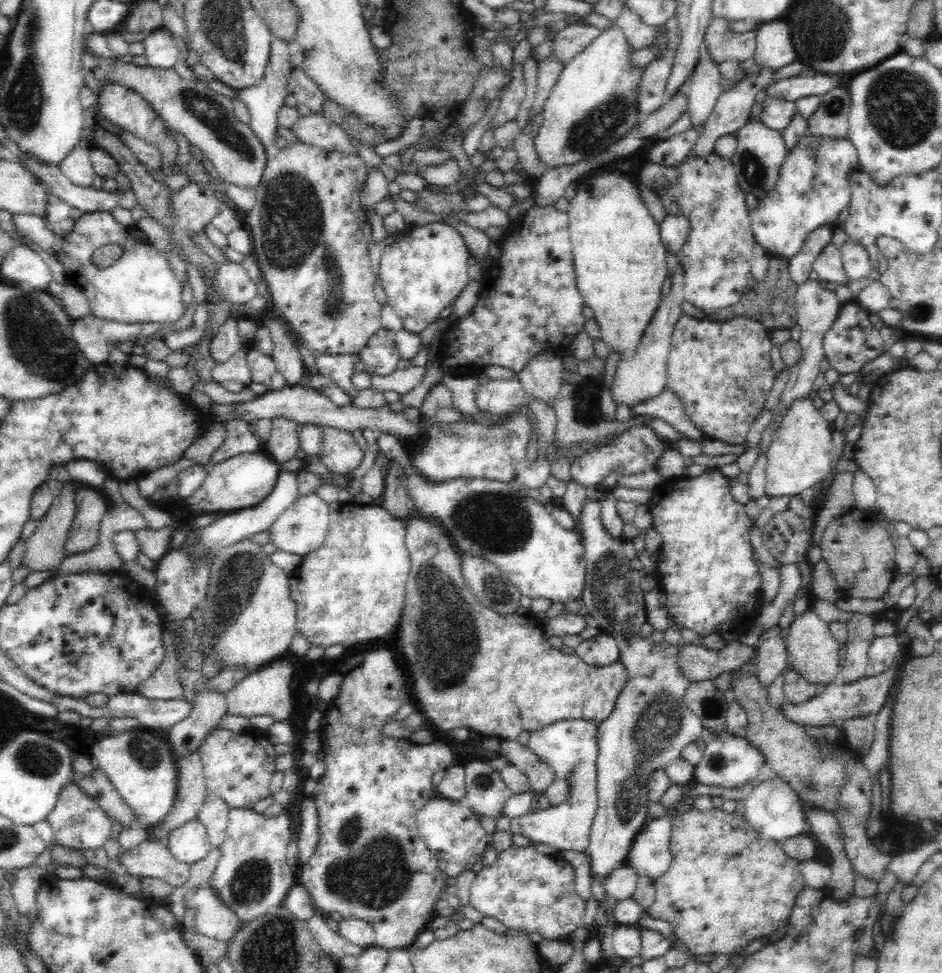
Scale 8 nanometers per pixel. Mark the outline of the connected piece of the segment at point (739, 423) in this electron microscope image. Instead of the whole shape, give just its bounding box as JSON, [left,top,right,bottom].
[666,314,773,444]

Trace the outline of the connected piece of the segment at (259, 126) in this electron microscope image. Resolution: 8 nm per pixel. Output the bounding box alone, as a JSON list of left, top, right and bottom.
[237,37,293,150]

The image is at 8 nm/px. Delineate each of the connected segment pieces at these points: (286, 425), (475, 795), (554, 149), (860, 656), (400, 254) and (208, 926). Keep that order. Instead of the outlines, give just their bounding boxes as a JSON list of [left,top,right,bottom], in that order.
[[265,418,299,464],[464,760,513,818],[535,25,647,169],[839,612,875,682],[378,221,471,334],[184,879,241,944]]

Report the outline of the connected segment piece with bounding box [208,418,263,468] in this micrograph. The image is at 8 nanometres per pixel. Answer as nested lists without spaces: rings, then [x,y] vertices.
[[[230,418],[226,420],[226,440],[222,442],[222,446],[219,446],[211,456],[211,464],[208,464],[208,468],[211,465],[218,464],[222,460],[226,460],[236,454],[253,453],[256,450],[260,450],[260,445],[263,443],[258,436],[248,428],[249,423],[239,418]]]

